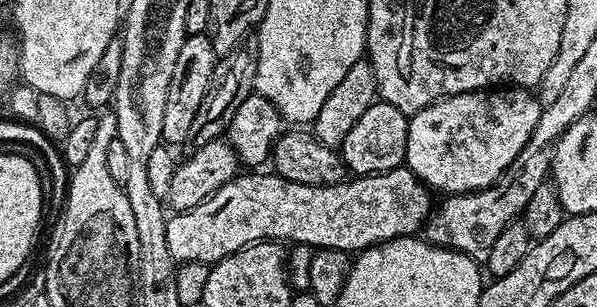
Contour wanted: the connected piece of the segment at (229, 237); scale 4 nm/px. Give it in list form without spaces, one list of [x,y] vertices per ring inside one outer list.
[[[406,165],[388,172],[364,177],[356,175],[338,184],[324,185],[292,183],[291,180],[268,171],[251,173],[254,174],[239,174],[204,203],[175,212],[167,218],[165,235],[168,237],[168,249],[172,252],[175,262],[198,261],[211,265],[258,241],[290,241],[291,244],[309,245],[313,249],[359,253],[373,245],[382,244],[383,241],[415,234],[423,226],[434,205],[430,197],[431,190]]]

